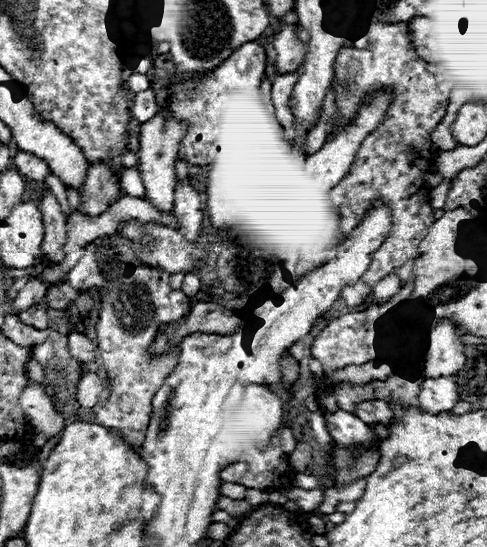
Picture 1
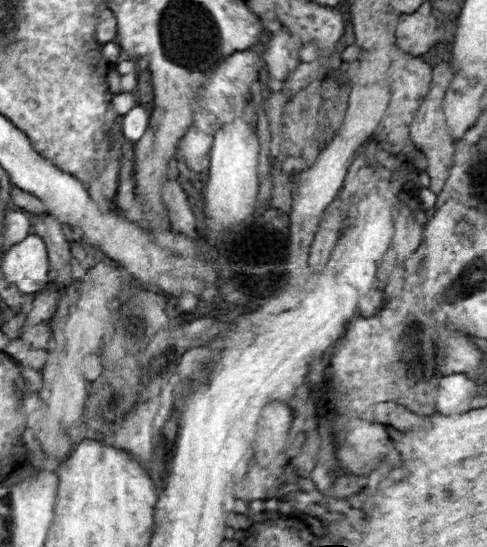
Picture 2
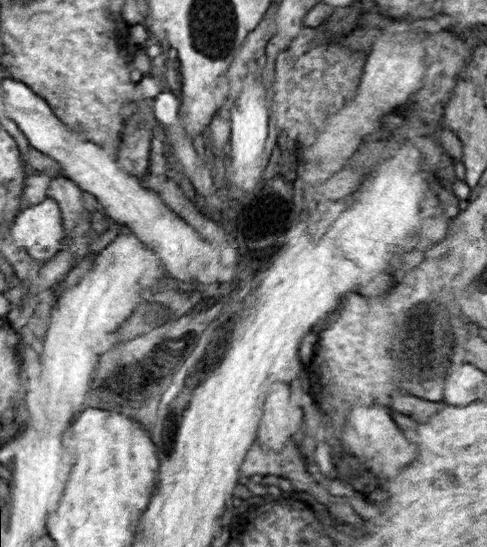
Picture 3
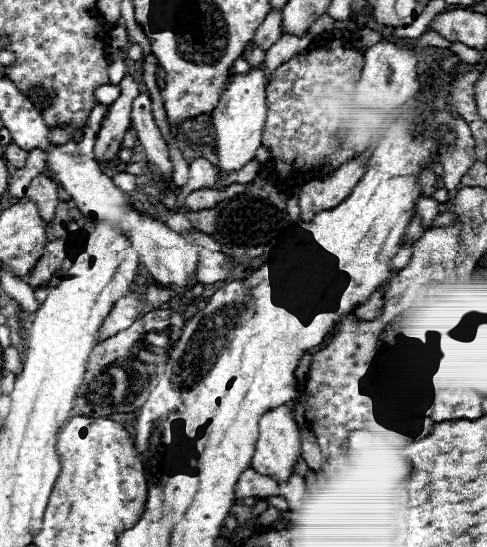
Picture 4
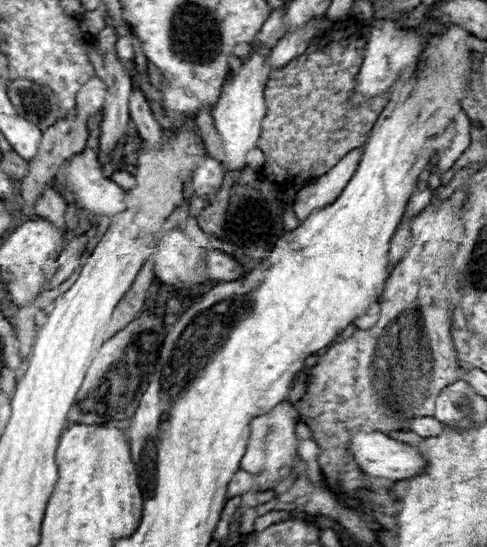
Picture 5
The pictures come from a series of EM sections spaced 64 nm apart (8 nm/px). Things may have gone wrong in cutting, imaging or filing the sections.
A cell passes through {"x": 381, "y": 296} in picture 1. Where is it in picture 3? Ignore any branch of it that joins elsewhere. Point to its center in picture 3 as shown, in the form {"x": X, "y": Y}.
{"x": 411, "y": 260}

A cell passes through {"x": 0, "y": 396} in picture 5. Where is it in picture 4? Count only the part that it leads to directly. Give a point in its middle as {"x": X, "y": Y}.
{"x": 2, "y": 407}

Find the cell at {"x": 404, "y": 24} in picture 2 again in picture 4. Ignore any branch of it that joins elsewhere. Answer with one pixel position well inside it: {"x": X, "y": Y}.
{"x": 474, "y": 30}

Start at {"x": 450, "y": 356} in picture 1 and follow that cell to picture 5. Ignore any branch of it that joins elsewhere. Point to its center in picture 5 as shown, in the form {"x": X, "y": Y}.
{"x": 486, "y": 383}

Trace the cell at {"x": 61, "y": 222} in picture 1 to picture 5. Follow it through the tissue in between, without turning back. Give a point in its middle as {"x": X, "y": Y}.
{"x": 51, "y": 206}

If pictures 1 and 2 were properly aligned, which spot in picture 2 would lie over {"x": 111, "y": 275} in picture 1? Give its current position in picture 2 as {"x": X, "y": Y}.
{"x": 112, "y": 296}

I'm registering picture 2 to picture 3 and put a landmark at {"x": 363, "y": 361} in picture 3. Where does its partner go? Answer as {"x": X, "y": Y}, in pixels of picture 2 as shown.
{"x": 367, "y": 383}

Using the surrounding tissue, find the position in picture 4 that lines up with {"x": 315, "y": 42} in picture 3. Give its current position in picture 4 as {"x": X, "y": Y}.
{"x": 317, "y": 55}

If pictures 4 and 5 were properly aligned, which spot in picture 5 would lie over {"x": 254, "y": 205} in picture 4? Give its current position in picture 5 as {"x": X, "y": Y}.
{"x": 253, "y": 207}

